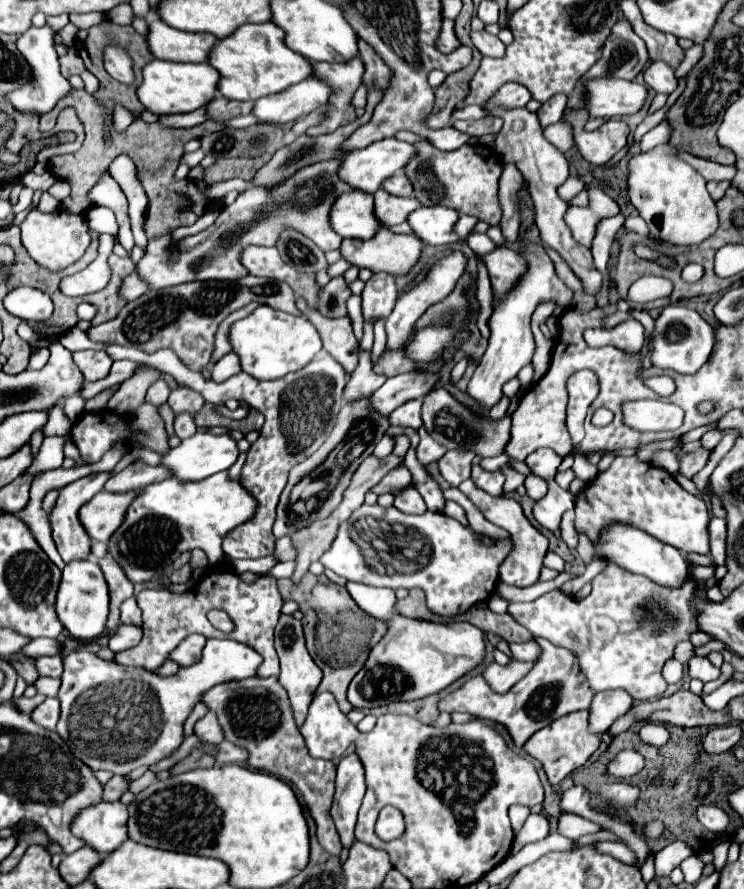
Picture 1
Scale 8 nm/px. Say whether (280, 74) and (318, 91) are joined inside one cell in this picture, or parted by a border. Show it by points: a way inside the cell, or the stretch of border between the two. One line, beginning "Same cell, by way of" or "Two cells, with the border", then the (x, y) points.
Two cells, with the border (253, 101), (265, 98), (266, 96), (276, 95), (278, 92), (283, 92), (313, 77)

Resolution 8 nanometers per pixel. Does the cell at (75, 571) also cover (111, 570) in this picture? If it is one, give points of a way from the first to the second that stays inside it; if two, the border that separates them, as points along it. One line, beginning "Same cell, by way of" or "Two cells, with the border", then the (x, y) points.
Two cells, with the border (96, 560), (97, 563), (100, 565), (102, 572), (104, 573), (109, 590)

